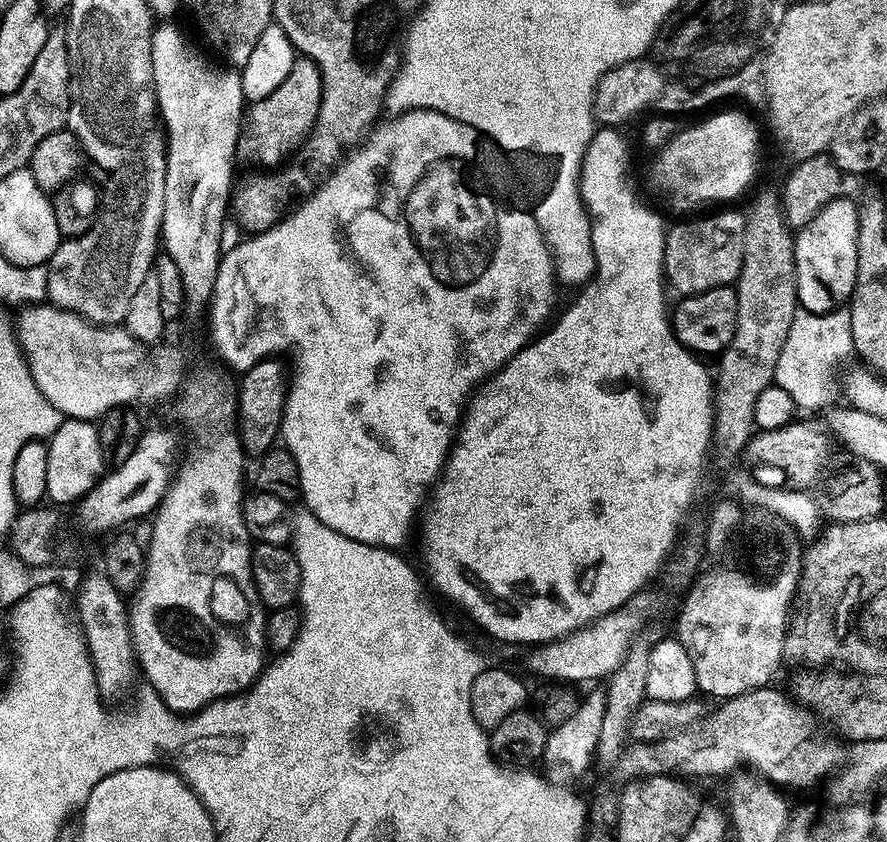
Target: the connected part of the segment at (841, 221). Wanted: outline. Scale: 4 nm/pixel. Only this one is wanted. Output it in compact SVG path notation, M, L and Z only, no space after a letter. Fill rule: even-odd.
M847 198L830 201L814 219L795 233L796 293L801 305L828 312L849 303L858 270L858 230L861 209Z

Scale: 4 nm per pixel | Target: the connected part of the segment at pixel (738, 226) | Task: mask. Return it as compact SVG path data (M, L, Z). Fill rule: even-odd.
M716 212L701 220L688 220L667 229L664 237L664 279L681 297L702 294L715 287L735 285L744 265L744 243L748 233L745 213Z

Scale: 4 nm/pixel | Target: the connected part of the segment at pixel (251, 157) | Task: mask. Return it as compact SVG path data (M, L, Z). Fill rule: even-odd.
M297 58L290 74L278 82L278 90L270 90L266 98L247 105L237 140L236 160L253 164L256 170L275 170L285 163L308 138L316 125L322 102L322 74L313 60Z

